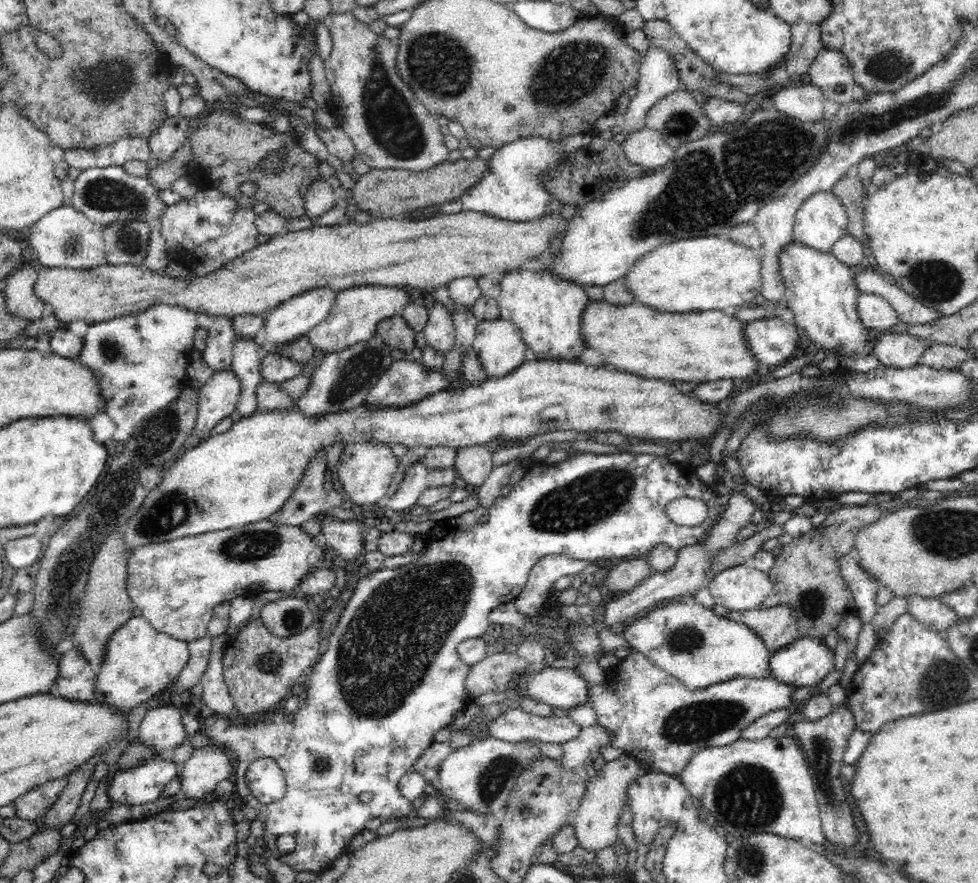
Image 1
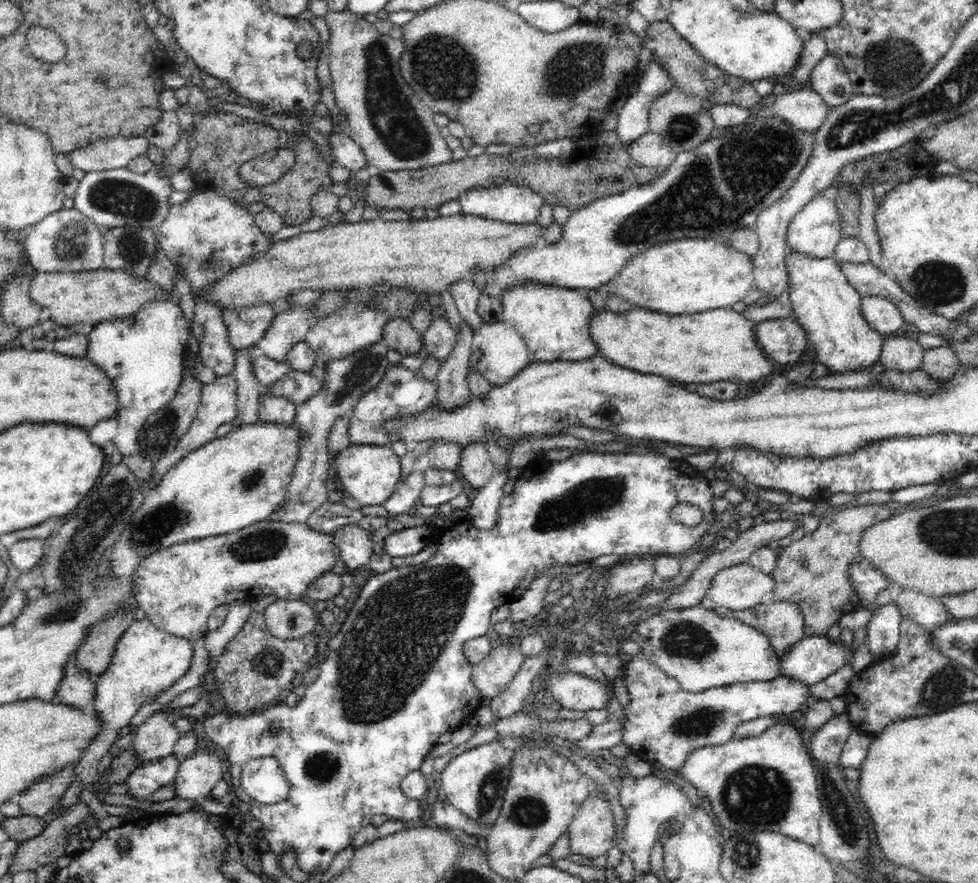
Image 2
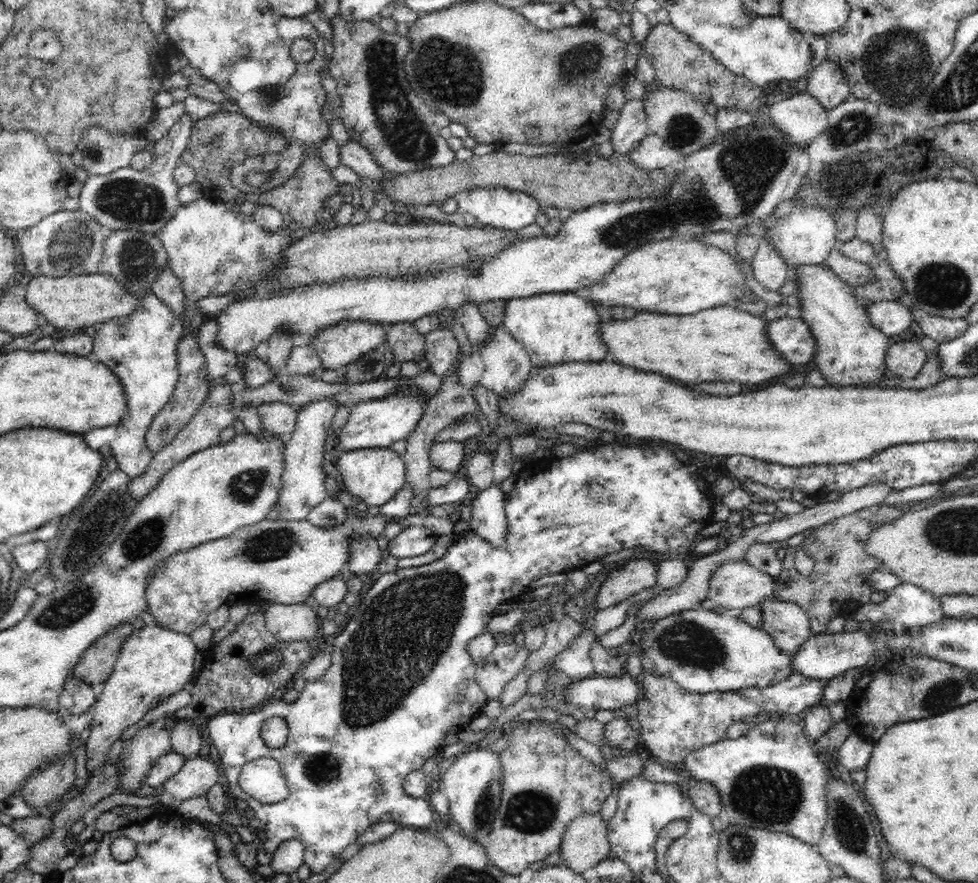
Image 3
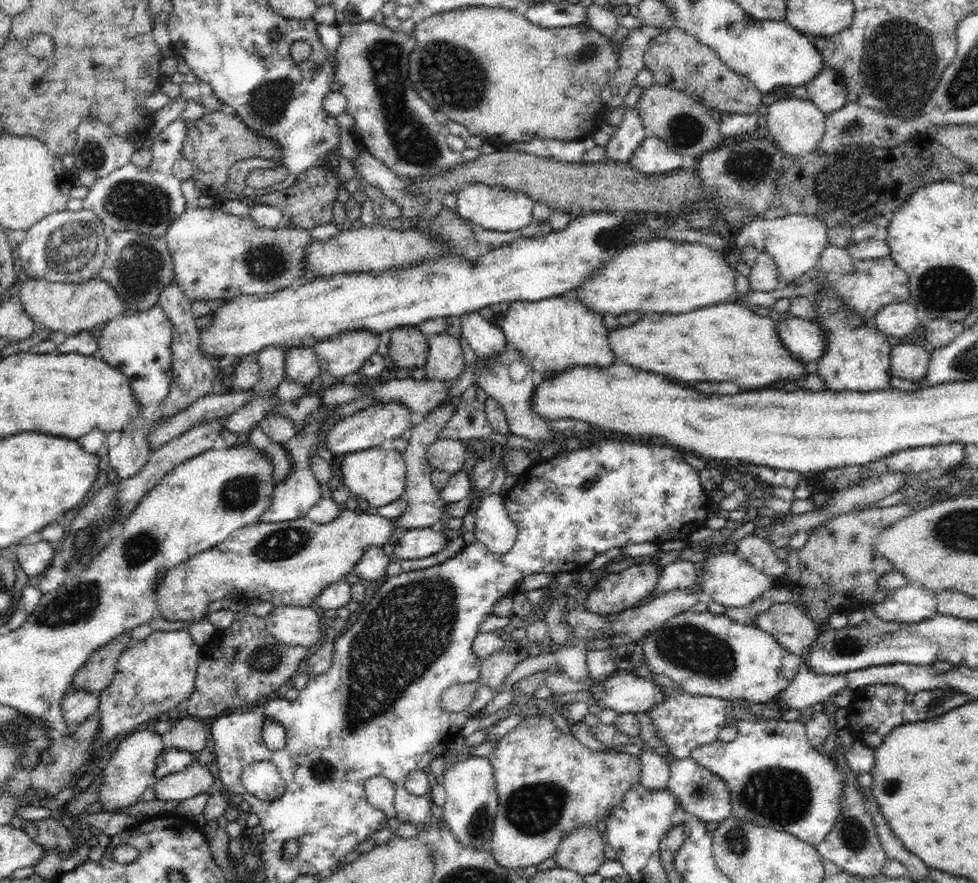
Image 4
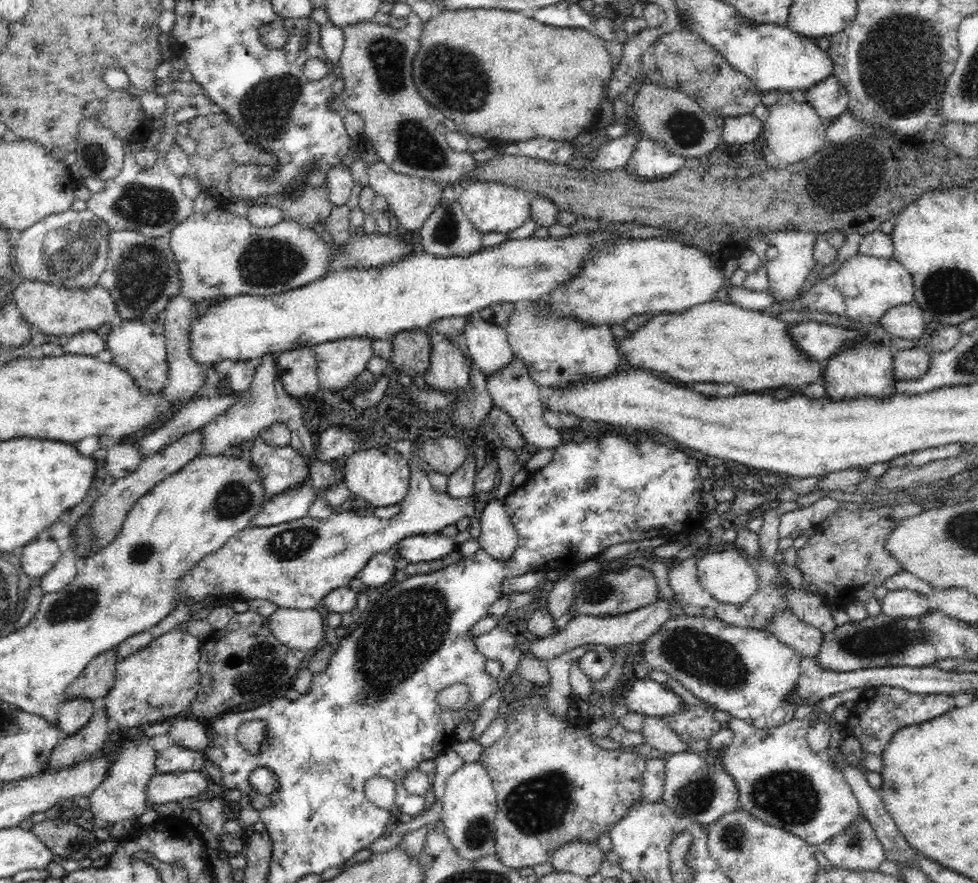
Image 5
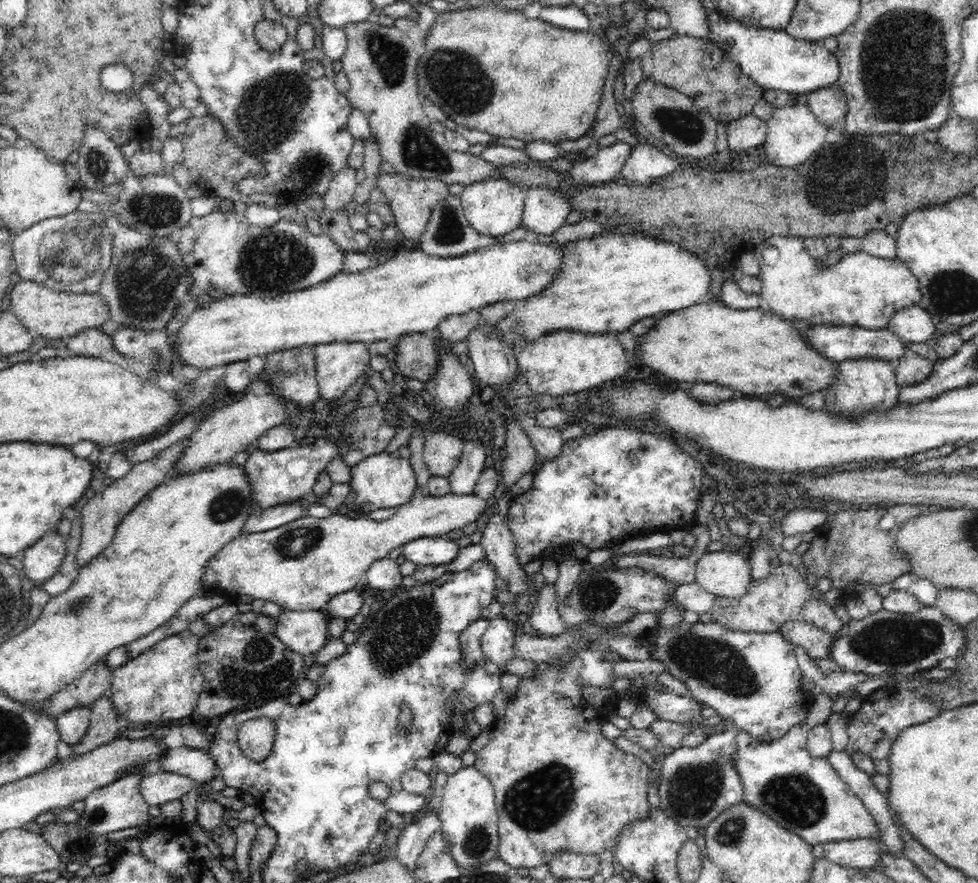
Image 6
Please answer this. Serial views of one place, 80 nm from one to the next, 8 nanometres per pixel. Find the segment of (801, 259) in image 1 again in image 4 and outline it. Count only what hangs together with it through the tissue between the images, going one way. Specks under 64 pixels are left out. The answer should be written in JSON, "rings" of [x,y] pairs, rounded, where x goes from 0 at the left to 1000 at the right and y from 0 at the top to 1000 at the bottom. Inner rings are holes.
{"rings":[[[832,333],[831,341],[834,350],[832,364],[839,369],[847,381],[843,401],[834,409],[835,424],[844,433],[849,443],[905,443],[912,441],[910,435],[910,398],[912,391],[906,386],[906,378],[896,370],[885,367],[881,357],[873,356],[873,352],[865,351],[861,343],[853,335]]]}

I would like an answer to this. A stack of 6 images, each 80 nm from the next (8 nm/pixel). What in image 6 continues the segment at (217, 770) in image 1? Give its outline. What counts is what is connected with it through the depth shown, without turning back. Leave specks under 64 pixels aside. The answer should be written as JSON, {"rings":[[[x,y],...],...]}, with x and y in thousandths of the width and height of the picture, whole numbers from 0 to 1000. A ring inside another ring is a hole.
{"rings":[[[168,873],[149,878],[145,881],[142,894],[143,900],[147,903],[151,913],[164,914],[170,908],[186,904],[196,892],[201,895],[206,890],[204,887],[198,886],[198,882],[194,882],[192,879]]]}

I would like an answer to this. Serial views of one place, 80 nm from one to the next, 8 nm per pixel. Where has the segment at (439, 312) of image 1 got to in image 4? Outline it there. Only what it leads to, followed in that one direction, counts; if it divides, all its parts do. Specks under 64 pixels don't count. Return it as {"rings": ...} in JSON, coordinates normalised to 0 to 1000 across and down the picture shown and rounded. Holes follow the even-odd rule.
{"rings":[[[457,377],[439,382],[439,395],[435,412],[436,427],[442,430],[464,430],[475,419],[473,394],[468,384]]]}

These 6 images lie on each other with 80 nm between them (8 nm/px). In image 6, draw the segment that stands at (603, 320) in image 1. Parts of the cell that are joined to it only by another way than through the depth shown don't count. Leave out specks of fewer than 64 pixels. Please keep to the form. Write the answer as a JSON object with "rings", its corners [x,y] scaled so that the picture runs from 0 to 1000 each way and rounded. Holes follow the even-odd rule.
{"rings":[[[735,340],[717,342],[673,361],[665,376],[653,381],[649,398],[656,412],[691,433],[726,433],[757,442],[763,448],[793,444],[804,446],[806,451],[818,451],[822,446],[847,442],[851,434],[856,433],[857,410],[849,410],[838,399],[828,394],[826,386],[808,362],[798,359],[793,352],[783,352],[781,348],[753,351]]]}

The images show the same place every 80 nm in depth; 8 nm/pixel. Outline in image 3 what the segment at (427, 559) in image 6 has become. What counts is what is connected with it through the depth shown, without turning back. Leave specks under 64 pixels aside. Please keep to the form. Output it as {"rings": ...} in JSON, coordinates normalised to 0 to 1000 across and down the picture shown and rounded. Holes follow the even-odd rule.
{"rings":[[[419,592],[411,602],[402,606],[395,621],[399,630],[405,633],[423,632],[436,627],[444,618],[446,607],[447,605],[438,597]]]}

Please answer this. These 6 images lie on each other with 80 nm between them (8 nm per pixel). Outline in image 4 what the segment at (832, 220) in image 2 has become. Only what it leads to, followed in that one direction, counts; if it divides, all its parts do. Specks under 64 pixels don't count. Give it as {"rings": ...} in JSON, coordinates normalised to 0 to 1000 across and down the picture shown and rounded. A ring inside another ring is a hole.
{"rings":[[[804,245],[793,249],[772,249],[756,260],[752,275],[757,282],[763,277],[771,277],[775,285],[783,284],[791,291],[796,300],[796,322],[806,324],[816,313],[820,314],[834,300],[834,293],[840,288],[847,274],[845,253],[832,245]]]}

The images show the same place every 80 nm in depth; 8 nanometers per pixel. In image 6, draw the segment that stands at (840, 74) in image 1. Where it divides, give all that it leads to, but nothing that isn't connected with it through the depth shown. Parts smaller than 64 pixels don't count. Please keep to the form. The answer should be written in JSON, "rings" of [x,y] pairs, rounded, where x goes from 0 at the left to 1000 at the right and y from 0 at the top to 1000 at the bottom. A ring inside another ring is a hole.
{"rings":[[[856,96],[826,105],[824,118],[846,144],[859,139],[868,126],[865,108]]]}

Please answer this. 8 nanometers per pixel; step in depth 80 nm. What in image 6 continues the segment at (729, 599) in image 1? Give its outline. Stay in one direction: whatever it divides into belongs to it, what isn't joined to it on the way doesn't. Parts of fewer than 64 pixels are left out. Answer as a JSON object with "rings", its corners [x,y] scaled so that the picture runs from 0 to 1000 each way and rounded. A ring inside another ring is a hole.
{"rings":[[[724,624],[711,642],[711,658],[733,677],[759,677],[769,657],[766,635],[749,625]]]}

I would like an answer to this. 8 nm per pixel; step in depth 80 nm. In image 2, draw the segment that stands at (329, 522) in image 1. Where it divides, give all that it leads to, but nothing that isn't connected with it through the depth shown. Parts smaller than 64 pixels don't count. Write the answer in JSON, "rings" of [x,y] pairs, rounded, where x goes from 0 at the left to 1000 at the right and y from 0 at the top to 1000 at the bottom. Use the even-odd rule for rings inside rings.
{"rings":[[[361,592],[342,600],[338,606],[344,612],[345,625],[349,626],[350,634],[359,648],[378,638],[382,629],[378,602]]]}

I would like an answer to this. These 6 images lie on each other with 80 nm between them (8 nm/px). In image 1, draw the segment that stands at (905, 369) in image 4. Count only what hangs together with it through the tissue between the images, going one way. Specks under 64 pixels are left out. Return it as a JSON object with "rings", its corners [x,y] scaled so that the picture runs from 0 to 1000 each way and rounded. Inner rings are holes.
{"rings":[[[928,377],[900,378],[894,401],[900,413],[925,418],[939,413],[948,393],[947,386]]]}

